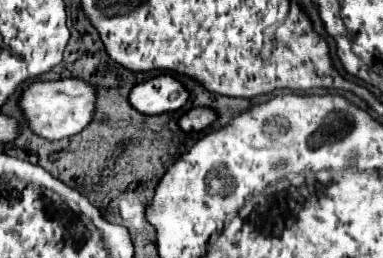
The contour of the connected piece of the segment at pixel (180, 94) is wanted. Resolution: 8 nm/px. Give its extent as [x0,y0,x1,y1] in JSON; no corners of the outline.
[130,74,190,114]

